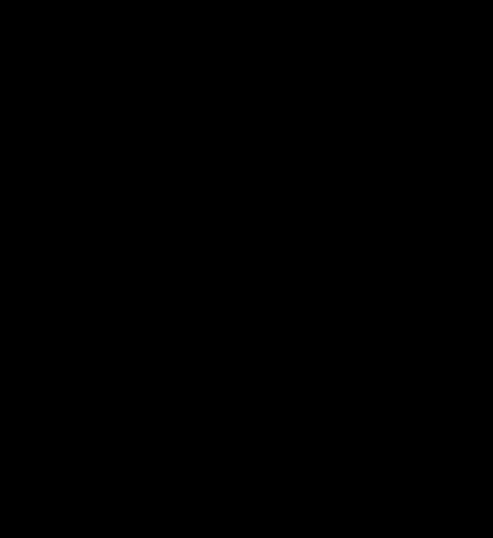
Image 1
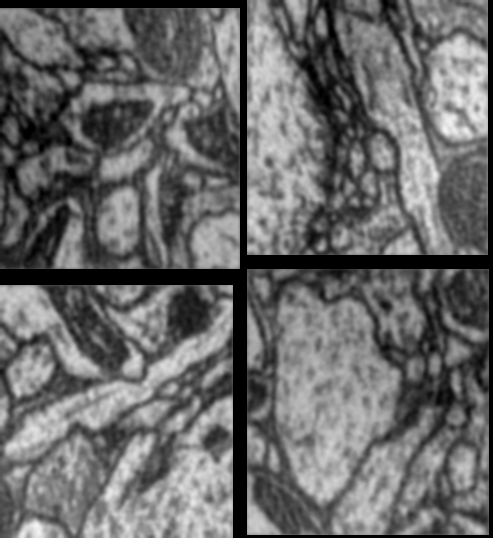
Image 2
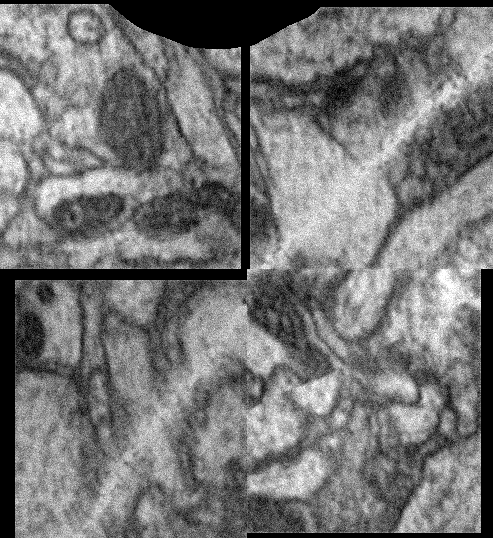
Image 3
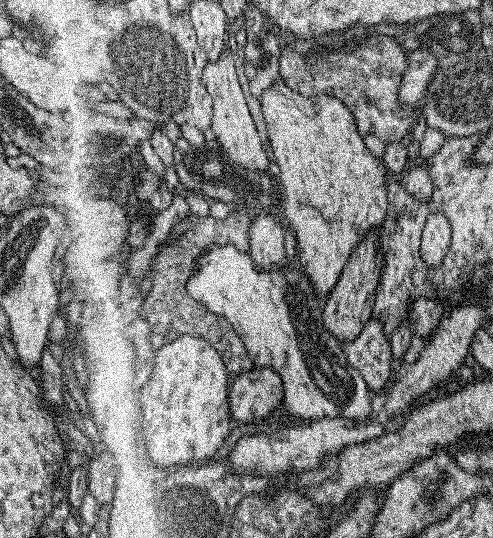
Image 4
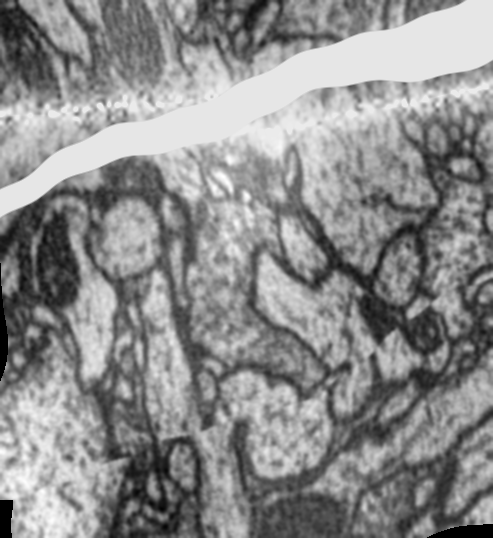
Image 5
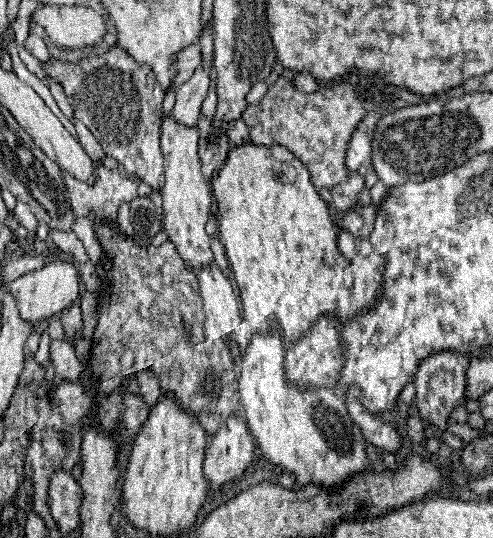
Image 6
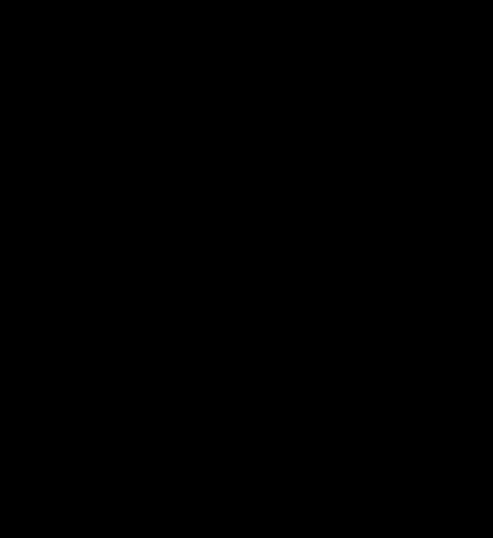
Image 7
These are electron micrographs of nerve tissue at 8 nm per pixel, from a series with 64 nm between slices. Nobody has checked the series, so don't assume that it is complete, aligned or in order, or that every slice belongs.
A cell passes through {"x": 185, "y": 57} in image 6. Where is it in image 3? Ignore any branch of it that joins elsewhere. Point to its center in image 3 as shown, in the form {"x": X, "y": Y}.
{"x": 150, "y": 45}

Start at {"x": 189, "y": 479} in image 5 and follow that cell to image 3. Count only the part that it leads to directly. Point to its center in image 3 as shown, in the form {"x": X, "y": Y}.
{"x": 155, "y": 513}

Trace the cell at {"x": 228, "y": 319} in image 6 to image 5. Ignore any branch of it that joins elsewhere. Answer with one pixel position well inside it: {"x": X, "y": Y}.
{"x": 309, "y": 260}

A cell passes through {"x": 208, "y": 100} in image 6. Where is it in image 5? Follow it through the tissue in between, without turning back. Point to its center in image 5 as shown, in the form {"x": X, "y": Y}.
{"x": 236, "y": 22}

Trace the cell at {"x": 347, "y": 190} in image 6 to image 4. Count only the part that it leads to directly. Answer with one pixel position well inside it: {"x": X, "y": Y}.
{"x": 396, "y": 158}

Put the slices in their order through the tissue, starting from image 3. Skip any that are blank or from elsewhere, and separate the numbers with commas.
3, 2, 4, 5, 6

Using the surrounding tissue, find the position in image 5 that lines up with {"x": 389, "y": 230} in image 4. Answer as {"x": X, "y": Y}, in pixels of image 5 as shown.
{"x": 443, "y": 210}

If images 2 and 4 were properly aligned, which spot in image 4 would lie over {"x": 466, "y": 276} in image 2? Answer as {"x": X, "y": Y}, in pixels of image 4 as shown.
{"x": 470, "y": 76}

